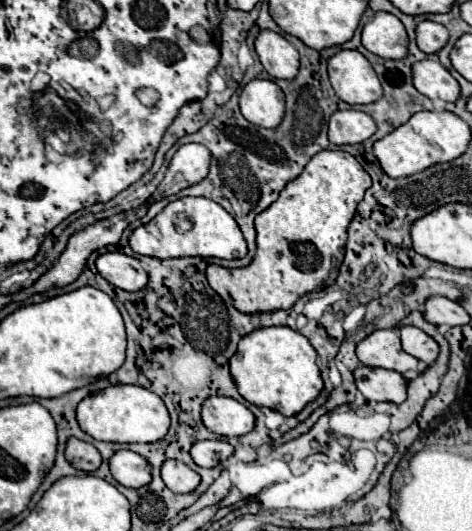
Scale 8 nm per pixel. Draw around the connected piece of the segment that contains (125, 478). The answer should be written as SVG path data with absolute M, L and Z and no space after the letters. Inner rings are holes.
M120 449L110 457L110 471L120 485L132 489L144 487L152 479L148 461L142 455L128 449Z

